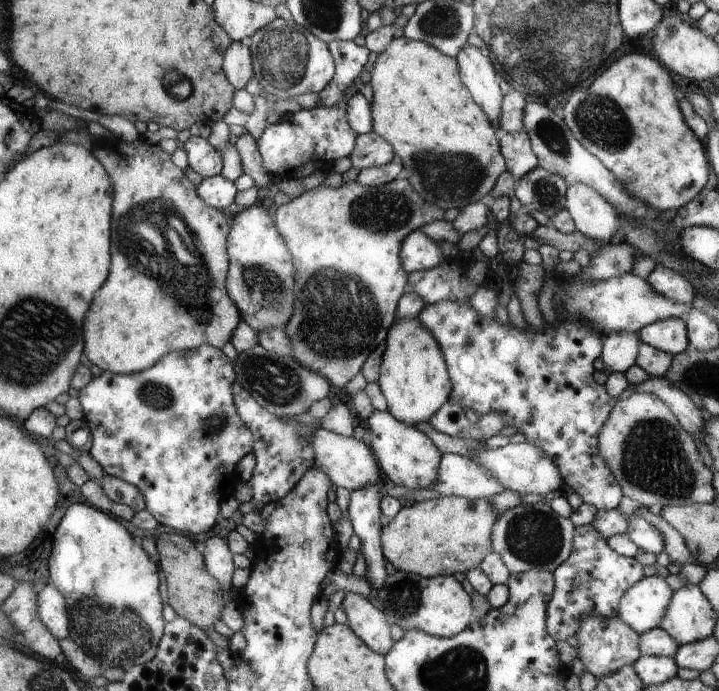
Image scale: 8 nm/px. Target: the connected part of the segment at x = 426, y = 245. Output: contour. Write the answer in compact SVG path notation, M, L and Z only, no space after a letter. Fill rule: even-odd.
M420 229L411 232L402 241L401 260L408 274L433 269L444 259L444 254L440 251L437 241Z

